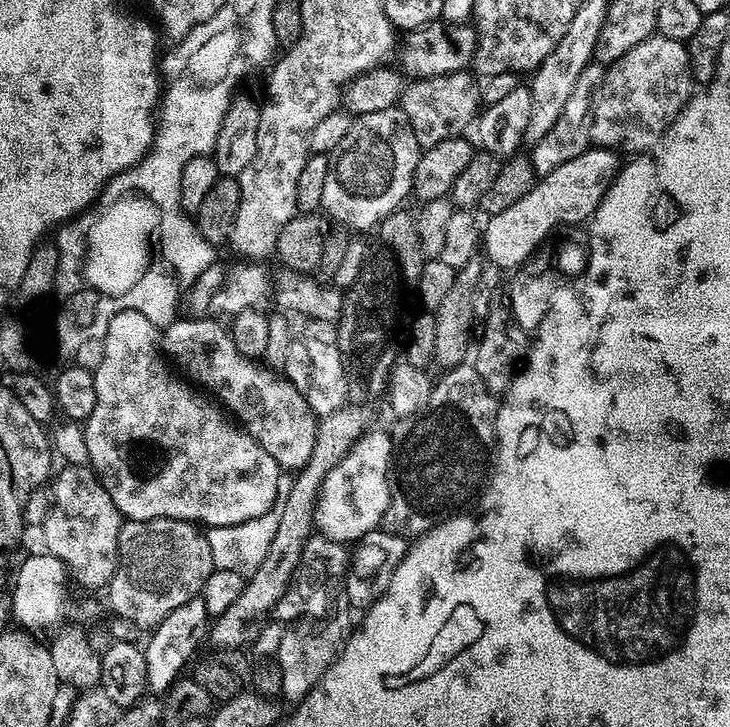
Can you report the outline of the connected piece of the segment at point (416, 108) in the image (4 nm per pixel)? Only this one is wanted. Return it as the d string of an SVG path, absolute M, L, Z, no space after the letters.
M471 71L416 78L405 87L398 107L404 111L421 150L438 146L446 138L464 136L482 108L482 88Z

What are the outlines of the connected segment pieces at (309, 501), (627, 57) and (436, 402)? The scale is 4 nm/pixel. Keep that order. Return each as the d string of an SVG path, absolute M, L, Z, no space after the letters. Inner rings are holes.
M349 402L334 414L323 417L316 429L316 441L314 450L310 453L310 462L298 469L292 476L290 495L282 500L282 514L278 521L278 527L274 529L274 538L270 541L270 547L262 557L258 570L254 570L245 579L242 594L226 610L226 614L215 617L210 624L210 644L216 650L244 650L258 638L266 621L273 615L276 603L286 594L290 586L290 578L302 558L302 550L308 539L314 535L316 527L315 508L323 483L334 466L346 458L346 454L369 431L372 420L372 412L363 408L360 404Z
M659 34L646 38L646 42L640 42L634 50L626 50L622 58L607 65L602 82L594 89L592 144L627 154L647 152L675 122L676 115L693 95L687 43Z
M465 362L449 368L443 373L441 380L437 379L432 386L430 402L424 407L423 412L411 421L408 433L404 436L404 445L399 445L394 456L394 475L390 480L392 497L388 503L388 509L384 515L383 531L393 532L396 536L405 538L419 538L425 536L430 530L434 530L442 522L446 522L450 517L457 515L461 510L468 510L472 503L479 501L483 497L489 483L494 467L494 457L496 454L496 410L498 407L497 397L488 391L486 382L478 374L478 370L471 363Z

